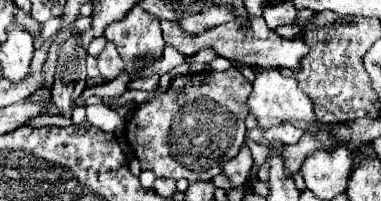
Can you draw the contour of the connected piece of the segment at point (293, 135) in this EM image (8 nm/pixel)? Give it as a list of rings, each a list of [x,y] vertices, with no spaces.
[[[286,123],[286,125],[278,125],[278,127],[270,129],[270,131],[266,131],[266,133],[264,133],[264,139],[266,139],[268,143],[280,141],[280,143],[284,143],[284,145],[292,145],[292,143],[298,143],[298,139],[302,137],[302,133],[304,133],[302,129]]]

